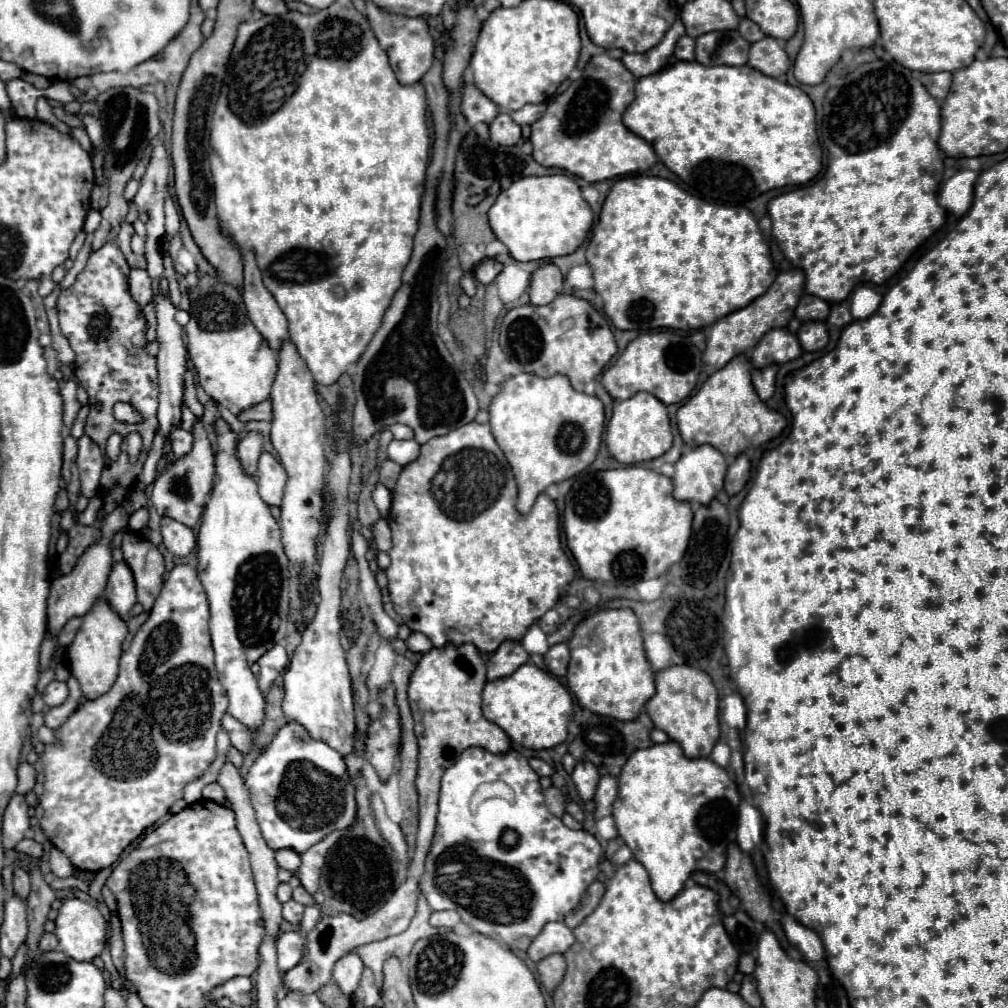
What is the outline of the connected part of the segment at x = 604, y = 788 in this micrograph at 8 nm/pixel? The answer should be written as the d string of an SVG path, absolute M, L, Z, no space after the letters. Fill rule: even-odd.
M603 776L599 780L599 786L597 786L597 794L595 794L595 814L593 818L599 820L603 816L611 816L611 806L617 798L617 780L615 778L607 778Z

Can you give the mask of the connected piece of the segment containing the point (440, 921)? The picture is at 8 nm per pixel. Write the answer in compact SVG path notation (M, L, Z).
M445 910L445 912L433 912L429 922L435 928L447 928L447 930L451 930L451 928L455 928L461 922L461 918L453 910Z

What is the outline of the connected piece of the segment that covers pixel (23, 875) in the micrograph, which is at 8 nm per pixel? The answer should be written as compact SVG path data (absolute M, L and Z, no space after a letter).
M15 868L15 872L13 872L13 886L15 886L15 894L21 896L23 900L27 900L29 890L31 890L29 874L25 870L21 870L21 868Z

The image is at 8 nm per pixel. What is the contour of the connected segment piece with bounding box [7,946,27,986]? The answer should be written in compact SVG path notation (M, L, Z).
M21 946L15 955L15 957L11 960L12 964L12 971L11 976L7 979L7 986L15 978L15 976L19 975L21 972L22 967L24 966L25 961L25 953L26 953L27 947Z

